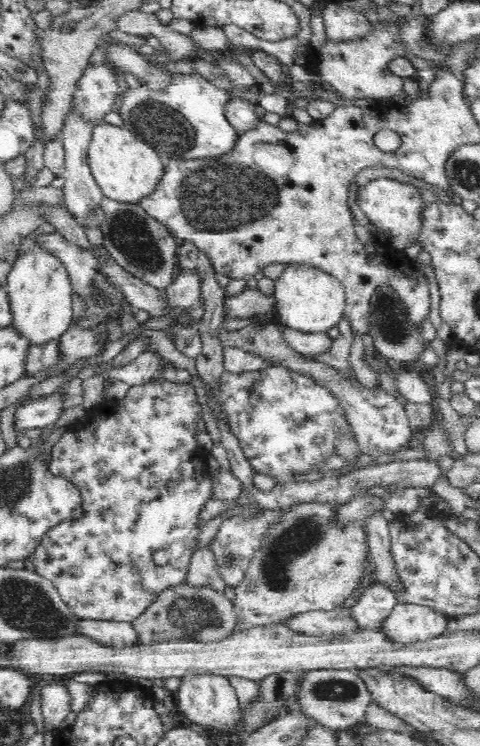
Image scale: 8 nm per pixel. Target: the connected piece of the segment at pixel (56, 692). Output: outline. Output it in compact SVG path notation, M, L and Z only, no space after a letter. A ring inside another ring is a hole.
M47 680L41 689L41 710L43 724L46 728L56 730L67 716L68 692L61 682Z

